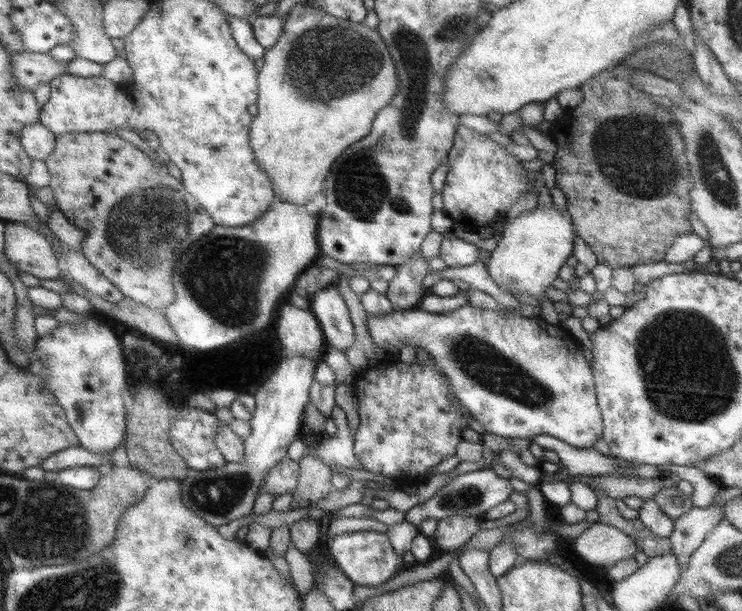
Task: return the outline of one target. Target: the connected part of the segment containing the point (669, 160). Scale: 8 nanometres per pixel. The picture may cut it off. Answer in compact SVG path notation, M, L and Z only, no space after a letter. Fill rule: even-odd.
M618 64L585 82L580 87L580 90L583 91L583 102L573 109L565 109L563 117L553 124L549 135L549 138L554 140L558 147L558 152L556 152L551 163L556 171L556 186L566 195L566 206L568 206L568 213L572 217L576 233L585 240L586 244L596 254L598 263L613 267L630 267L635 264L664 261L667 250L674 244L678 236L694 232L692 224L690 224L690 189L692 189L692 182L690 182L690 170L688 170L688 160L686 160L683 134L680 132L677 120L673 117L673 112L668 107L654 102L649 94L636 88L633 83L635 69L638 68Z

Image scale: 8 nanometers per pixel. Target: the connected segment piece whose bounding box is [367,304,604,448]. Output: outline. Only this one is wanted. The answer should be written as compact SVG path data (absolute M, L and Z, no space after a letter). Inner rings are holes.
M466 304L445 313L431 313L427 310L414 308L410 310L389 310L386 314L367 314L368 331L373 338L373 342L385 352L401 352L403 346L414 346L423 348L428 354L428 358L451 384L452 392L455 398L461 402L461 405L486 429L486 433L494 434L504 438L528 438L540 434L548 434L567 442L570 446L576 448L593 448L596 442L603 440L604 426L602 413L597 403L597 390L595 387L595 378L592 370L592 363L586 360L584 348L578 343L572 334L562 325L548 324L541 316L527 317L520 316L518 312L513 313L508 309L483 309L477 306Z

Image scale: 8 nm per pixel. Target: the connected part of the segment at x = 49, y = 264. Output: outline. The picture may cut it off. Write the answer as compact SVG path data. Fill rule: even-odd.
M7 223L4 253L17 270L28 272L38 279L60 279L59 258L52 242L30 226Z

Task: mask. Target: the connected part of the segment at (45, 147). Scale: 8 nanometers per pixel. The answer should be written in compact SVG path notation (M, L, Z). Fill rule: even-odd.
M40 120L34 124L27 124L21 130L20 144L28 156L46 161L54 153L55 135L44 126Z

